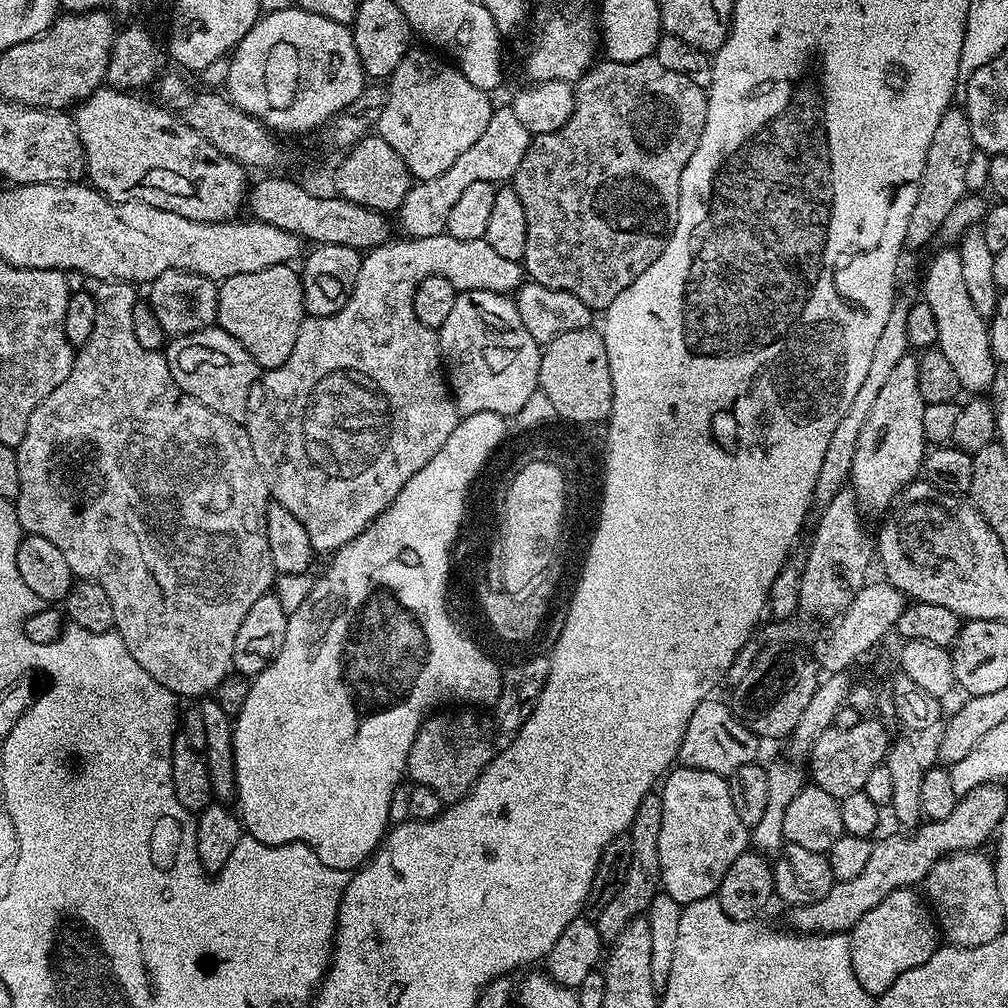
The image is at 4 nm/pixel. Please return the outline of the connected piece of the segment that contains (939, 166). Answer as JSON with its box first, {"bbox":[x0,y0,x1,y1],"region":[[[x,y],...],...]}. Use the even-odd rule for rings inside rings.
{"bbox":[906,106,973,241],"region":[[[949,106],[934,130],[930,150],[926,150],[926,166],[922,170],[918,186],[918,202],[914,202],[914,211],[910,213],[910,226],[906,226],[909,241],[937,239],[940,227],[946,220],[946,214],[950,214],[950,210],[969,191],[966,170],[969,168],[973,149],[967,112],[963,107]]]}

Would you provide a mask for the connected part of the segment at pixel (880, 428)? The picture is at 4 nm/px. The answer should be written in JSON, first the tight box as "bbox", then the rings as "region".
{"bbox":[850,354,926,513],"region":[[[909,354],[898,362],[898,366],[894,366],[874,406],[870,406],[870,414],[866,414],[866,422],[858,434],[850,488],[856,493],[856,501],[865,513],[883,513],[891,509],[896,495],[917,479],[924,467],[926,441],[922,434],[922,414],[925,403],[918,390],[919,365],[919,359]]]}

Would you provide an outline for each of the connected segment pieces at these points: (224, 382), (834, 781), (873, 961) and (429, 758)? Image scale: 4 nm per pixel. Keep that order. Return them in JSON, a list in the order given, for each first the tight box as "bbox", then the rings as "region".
[{"bbox":[163,326,262,422],"region":[[[213,326],[191,332],[188,336],[177,336],[167,341],[163,354],[170,366],[170,374],[174,374],[174,382],[178,382],[178,386],[182,386],[182,390],[186,390],[186,394],[190,394],[190,398],[202,402],[202,406],[222,414],[228,420],[240,422],[249,415],[248,399],[252,396],[252,387],[255,384],[257,387],[258,381],[261,379],[262,369],[254,362],[254,358],[250,358],[250,354],[242,346],[242,342],[235,340],[227,330]]]},{"bbox":[806,718,890,798],"region":[[[862,718],[858,726],[849,728],[833,726],[822,734],[822,738],[814,744],[806,760],[810,769],[810,780],[815,787],[826,790],[826,794],[837,798],[864,791],[864,783],[866,778],[870,778],[870,770],[885,763],[890,747],[890,735],[888,736],[887,730],[879,724],[879,719],[872,719],[876,718]]]},{"bbox":[850,888,938,998],"region":[[[899,888],[894,890],[894,894],[882,898],[882,902],[874,906],[874,910],[867,912],[852,927],[850,939],[854,978],[858,978],[862,990],[869,992],[873,998],[878,998],[883,992],[890,990],[890,986],[894,986],[894,978],[906,974],[906,970],[914,970],[914,966],[922,966],[926,958],[935,954],[938,929],[921,893],[911,888]]]},{"bbox":[407,711,494,806],"region":[[[460,711],[464,712],[429,715],[421,724],[408,755],[407,779],[412,779],[413,785],[434,790],[444,806],[456,803],[470,791],[494,755],[492,736],[487,726],[472,713],[475,711]]]}]

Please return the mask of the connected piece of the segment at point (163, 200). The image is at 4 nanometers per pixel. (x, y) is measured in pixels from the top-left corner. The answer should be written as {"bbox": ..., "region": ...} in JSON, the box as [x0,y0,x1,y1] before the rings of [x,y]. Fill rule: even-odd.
{"bbox":[74,86,250,224],"region":[[[101,86],[94,94],[90,94],[80,105],[75,109],[74,119],[76,121],[76,129],[80,135],[80,141],[84,143],[84,157],[86,158],[86,176],[90,181],[91,187],[97,192],[101,192],[107,196],[109,200],[117,200],[118,202],[130,202],[137,200],[143,204],[149,204],[155,208],[161,208],[167,212],[178,214],[182,218],[190,218],[198,221],[199,224],[221,224],[223,220],[235,221],[236,216],[240,212],[240,207],[245,207],[248,194],[250,191],[249,173],[246,171],[243,164],[232,160],[229,156],[223,156],[220,151],[206,138],[202,138],[202,134],[198,134],[194,129],[185,124],[183,119],[171,116],[167,107],[161,106],[159,103],[147,104],[144,100],[139,100],[139,95],[133,94],[128,90],[121,90],[111,86]]]}

